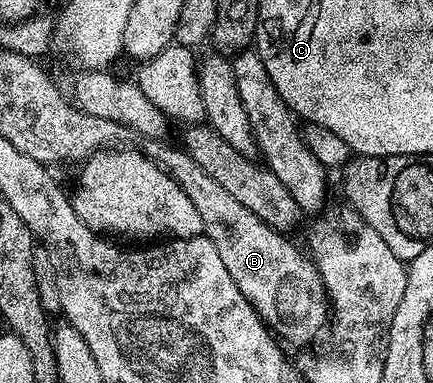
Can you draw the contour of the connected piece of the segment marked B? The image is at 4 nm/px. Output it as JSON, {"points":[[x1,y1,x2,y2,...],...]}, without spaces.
{"points":[[145,139,142,151,170,178,174,178,182,190,186,190,186,198,194,202,194,210,202,214,203,235,218,246,218,258,222,258,222,266,230,270,230,278,234,278,238,290,242,290,260,319,281,341,310,343,323,328,325,331,330,320,328,293,324,291,324,283,315,264,303,251,300,253,285,235,262,222,258,214,250,214,242,202,234,202,233,196,221,184,214,182,214,178,206,175,188,152,178,146,171,148,169,144,163,140]]}

